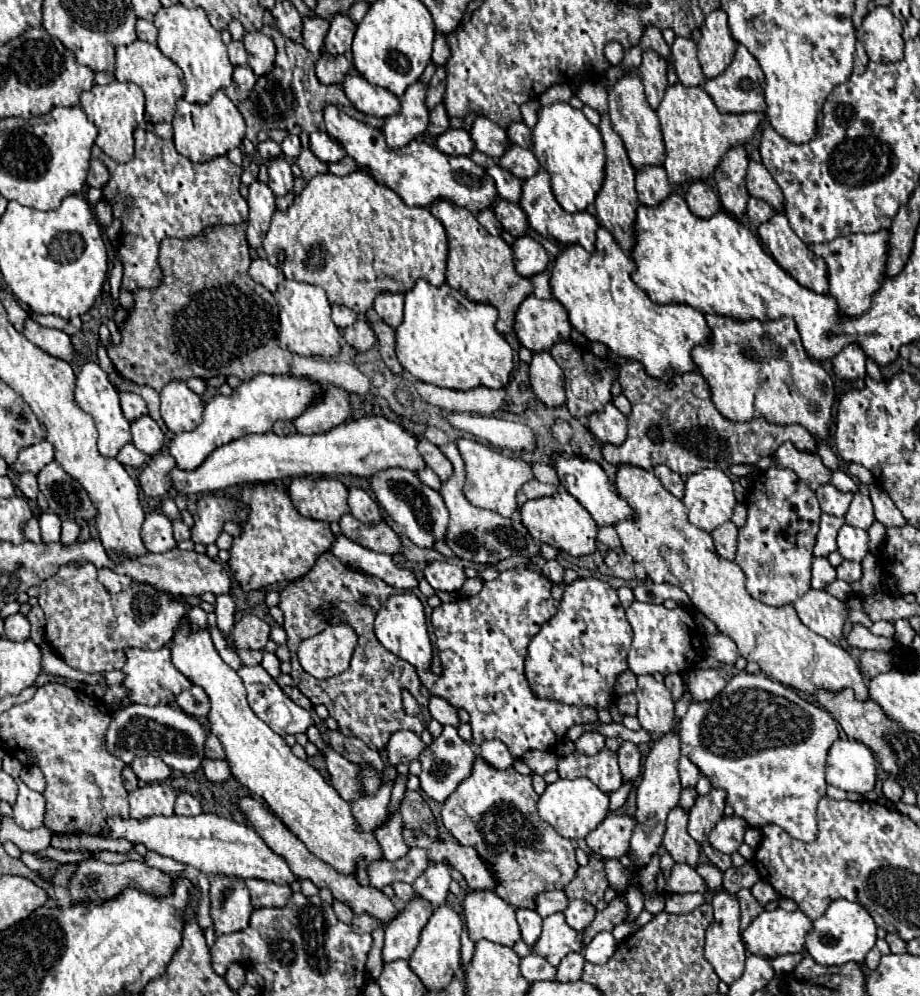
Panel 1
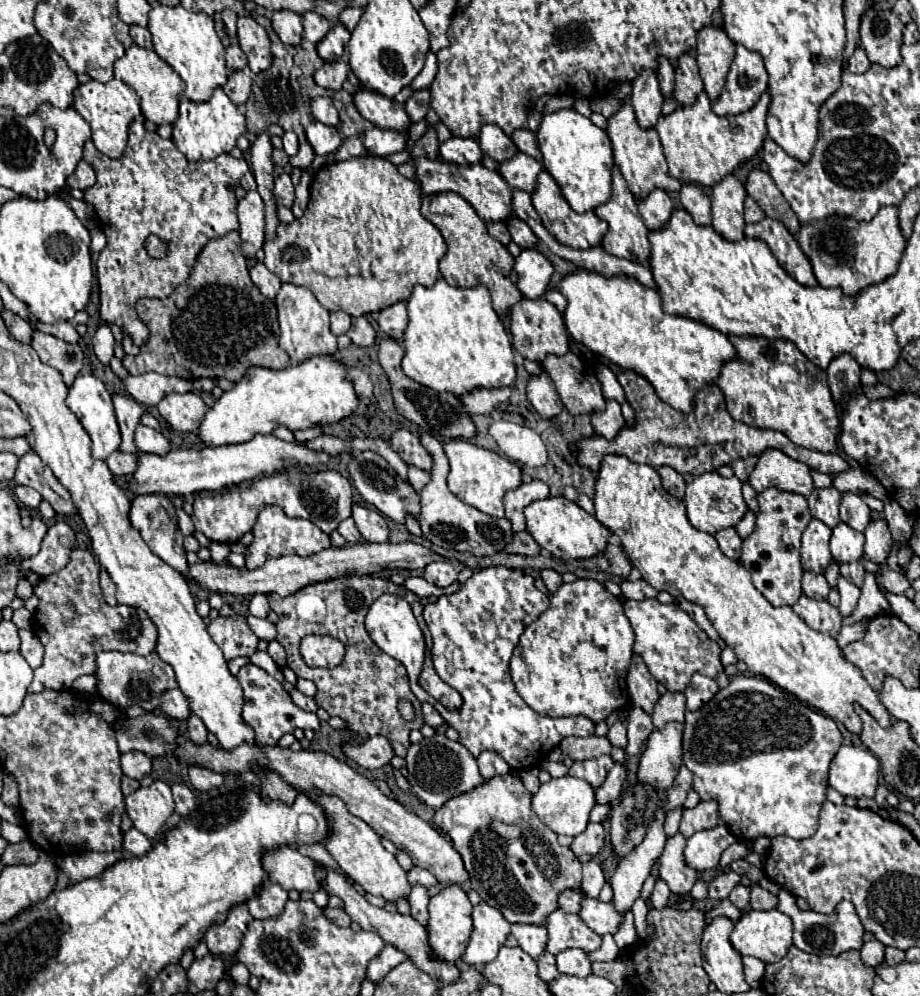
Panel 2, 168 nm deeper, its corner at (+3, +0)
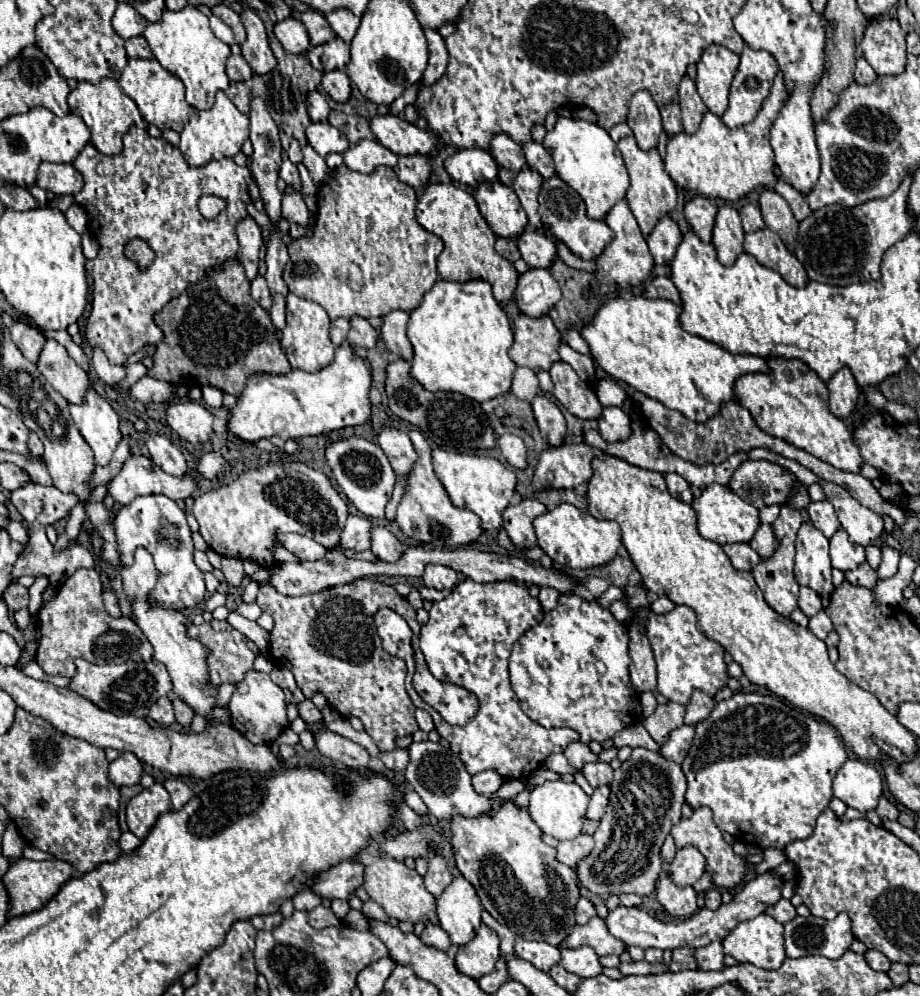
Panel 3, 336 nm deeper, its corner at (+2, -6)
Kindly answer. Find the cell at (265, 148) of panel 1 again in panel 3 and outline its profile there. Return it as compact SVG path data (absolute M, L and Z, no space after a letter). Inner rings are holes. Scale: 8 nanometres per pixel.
M283 160L279 174L281 174L281 178L283 178L287 184L295 186L297 190L301 188L301 180L299 180L299 172L297 172L297 166L295 166L291 160Z

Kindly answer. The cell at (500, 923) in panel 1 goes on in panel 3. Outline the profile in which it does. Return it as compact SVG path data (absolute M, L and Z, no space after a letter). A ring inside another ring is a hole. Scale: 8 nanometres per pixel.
M481 924L477 936L471 944L457 948L455 964L459 972L471 978L485 976L487 972L493 972L495 962L499 960L499 936L495 930L491 930L487 924Z

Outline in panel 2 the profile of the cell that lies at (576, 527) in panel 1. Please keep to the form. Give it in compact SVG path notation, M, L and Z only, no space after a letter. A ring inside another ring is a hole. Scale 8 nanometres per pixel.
M564 496L532 502L530 506L526 506L524 516L526 516L526 526L532 538L542 548L546 548L554 558L560 558L560 560L592 558L604 552L610 538L610 530L606 526L602 526L592 514L584 512L578 504L566 500Z

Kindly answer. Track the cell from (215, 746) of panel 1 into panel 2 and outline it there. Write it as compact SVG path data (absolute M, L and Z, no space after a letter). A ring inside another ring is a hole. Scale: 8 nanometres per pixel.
M192 714L192 716L188 718L188 736L190 736L190 740L196 742L196 744L204 744L204 742L206 742L208 730L206 730L204 722L202 722L196 714Z

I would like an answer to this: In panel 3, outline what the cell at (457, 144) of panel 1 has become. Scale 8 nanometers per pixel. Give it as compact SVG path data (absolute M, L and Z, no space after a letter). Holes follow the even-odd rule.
M469 148L449 156L445 160L445 170L455 182L475 188L475 184L483 180L495 180L499 166L495 164L493 156L487 150Z

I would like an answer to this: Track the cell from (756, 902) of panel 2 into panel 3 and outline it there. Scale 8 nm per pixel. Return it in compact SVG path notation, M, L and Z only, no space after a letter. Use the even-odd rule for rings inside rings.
M781 898L781 900L779 900L779 902L775 902L771 908L767 908L767 914L769 914L771 918L775 918L777 922L785 924L785 922L793 920L797 912L795 912L795 908L791 906L791 902L789 902L789 900Z

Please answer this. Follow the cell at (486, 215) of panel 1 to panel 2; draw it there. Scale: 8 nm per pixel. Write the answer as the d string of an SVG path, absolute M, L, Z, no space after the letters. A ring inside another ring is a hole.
M488 222L488 232L490 232L490 236L494 236L498 242L502 242L504 246L508 246L510 244L510 232L508 232L508 228L506 228L506 224L504 222Z

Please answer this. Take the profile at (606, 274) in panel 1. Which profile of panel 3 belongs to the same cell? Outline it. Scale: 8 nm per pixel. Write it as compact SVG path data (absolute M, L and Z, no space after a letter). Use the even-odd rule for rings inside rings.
M621 296L609 298L599 306L591 322L581 328L581 336L589 344L595 362L609 376L627 382L635 390L659 400L663 406L683 414L691 422L703 422L711 418L715 412L719 412L719 404L723 400L733 400L733 384L739 376L749 372L769 372L767 362L759 356L731 354L715 342L685 332L679 324L679 306L671 300L649 300L643 296L633 296L629 300Z

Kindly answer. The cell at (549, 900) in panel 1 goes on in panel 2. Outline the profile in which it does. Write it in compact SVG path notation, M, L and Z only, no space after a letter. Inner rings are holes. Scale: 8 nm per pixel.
M566 890L566 892L562 892L560 894L560 898L558 898L558 902L560 902L560 908L562 910L566 910L566 912L578 912L582 906L580 906L580 902L582 902L582 892L580 890Z

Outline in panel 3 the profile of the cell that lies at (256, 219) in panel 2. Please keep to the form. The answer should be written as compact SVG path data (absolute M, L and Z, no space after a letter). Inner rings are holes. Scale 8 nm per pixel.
M247 216L239 220L237 224L237 236L239 236L239 254L237 260L243 264L247 278L253 280L257 276L257 264L259 264L259 250L263 246L263 234L255 218Z

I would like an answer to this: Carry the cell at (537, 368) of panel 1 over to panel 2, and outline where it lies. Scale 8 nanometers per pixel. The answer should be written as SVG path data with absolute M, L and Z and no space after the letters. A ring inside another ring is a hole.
M546 372L530 378L526 394L528 394L528 400L534 406L534 410L546 420L554 420L564 410L564 404L558 398L558 394L554 390L554 384L548 378Z

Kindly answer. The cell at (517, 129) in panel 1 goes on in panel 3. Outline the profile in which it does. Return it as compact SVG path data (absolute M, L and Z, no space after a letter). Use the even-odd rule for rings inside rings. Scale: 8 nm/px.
M531 140L531 142L523 144L523 152L525 152L525 158L527 158L527 166L537 170L543 178L551 178L555 174L553 160L551 160L549 152L543 148L543 144Z

